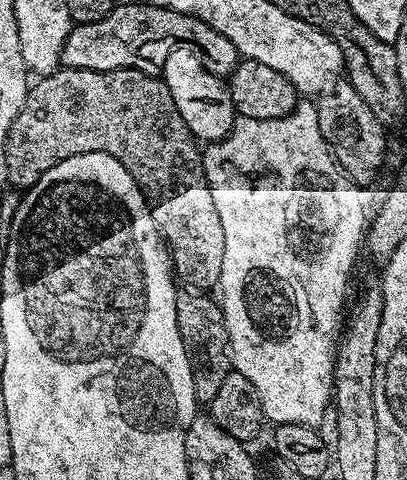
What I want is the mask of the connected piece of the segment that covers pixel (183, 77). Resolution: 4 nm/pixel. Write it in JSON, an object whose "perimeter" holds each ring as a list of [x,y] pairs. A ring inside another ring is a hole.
{"perimeter":[[[174,46],[169,51],[160,76],[166,81],[172,94],[172,102],[176,102],[176,110],[180,110],[180,118],[184,118],[195,140],[199,142],[222,140],[232,130],[236,119],[227,81],[223,77],[212,75],[191,48]]]}

